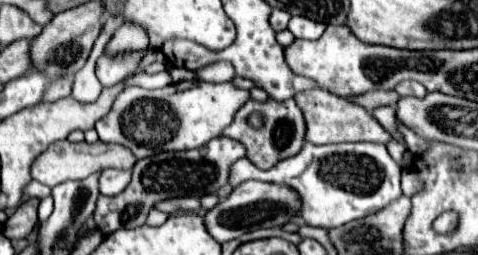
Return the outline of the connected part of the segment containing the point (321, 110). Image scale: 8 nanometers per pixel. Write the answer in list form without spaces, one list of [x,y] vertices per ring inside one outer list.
[[[301,91],[295,97],[295,103],[303,111],[305,117],[305,141],[313,145],[325,145],[325,143],[343,143],[343,141],[375,141],[375,143],[387,143],[391,139],[389,131],[385,131],[377,119],[371,115],[371,111],[349,103],[345,99],[339,99],[327,91]]]

